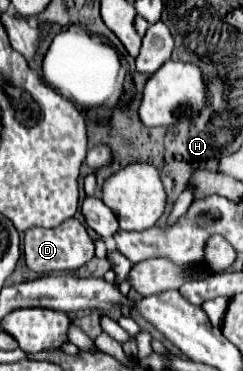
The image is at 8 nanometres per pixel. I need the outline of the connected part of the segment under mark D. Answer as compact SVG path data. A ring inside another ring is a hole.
M71 218L55 228L31 228L25 234L25 262L33 272L49 274L49 272L67 272L77 270L85 262L89 262L95 256L95 244L91 236L87 234L85 226Z

